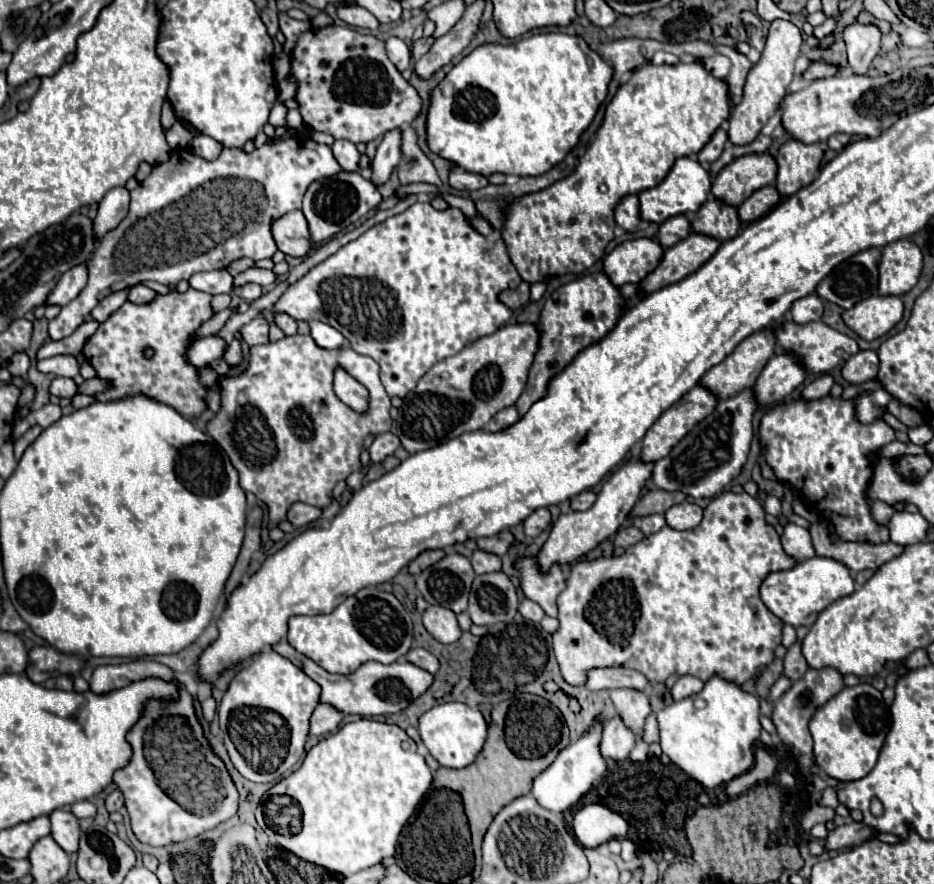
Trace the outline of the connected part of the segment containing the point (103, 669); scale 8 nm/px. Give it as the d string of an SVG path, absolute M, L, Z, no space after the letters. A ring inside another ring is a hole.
M157 661L101 665L93 671L89 687L95 695L105 695L149 677L173 681L177 685L179 699L149 699L145 703L141 717L127 733L127 743L131 745L133 755L125 767L115 771L113 783L125 797L125 807L135 837L151 847L167 847L215 829L237 811L225 805L227 789L219 769L211 765L203 753L203 743L209 741L203 735L203 727L195 715L195 699L185 685L175 679L175 673L167 665ZM193 729L197 729L197 735Z

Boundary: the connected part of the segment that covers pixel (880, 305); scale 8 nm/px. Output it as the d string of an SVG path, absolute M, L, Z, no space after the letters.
M873 295L869 299L857 303L853 309L843 311L843 319L861 339L867 339L867 341L879 339L879 337L887 335L903 319L903 299L897 295Z

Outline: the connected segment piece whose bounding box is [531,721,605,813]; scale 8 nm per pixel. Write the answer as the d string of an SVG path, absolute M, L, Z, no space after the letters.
M595 723L593 729L589 729L579 741L571 743L567 749L563 749L557 759L533 781L533 797L537 803L549 811L563 813L569 807L573 807L593 785L595 779L599 779L605 773L605 759L599 753L599 739L601 739L601 727L603 723Z

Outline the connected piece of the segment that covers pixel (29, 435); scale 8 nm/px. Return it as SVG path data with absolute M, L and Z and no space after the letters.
M35 425L35 427L31 427L25 435L21 435L21 437L15 441L15 457L17 457L17 459L21 459L21 455L25 453L25 449L37 439L37 435L39 435L41 431L43 431L43 429L41 429L39 425Z

